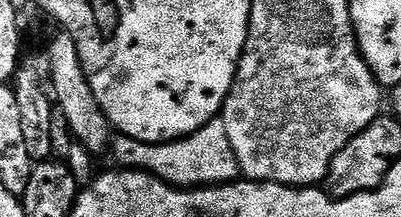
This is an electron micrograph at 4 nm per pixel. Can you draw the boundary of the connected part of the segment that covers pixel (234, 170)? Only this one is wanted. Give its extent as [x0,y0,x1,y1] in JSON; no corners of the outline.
[111,121,241,188]

